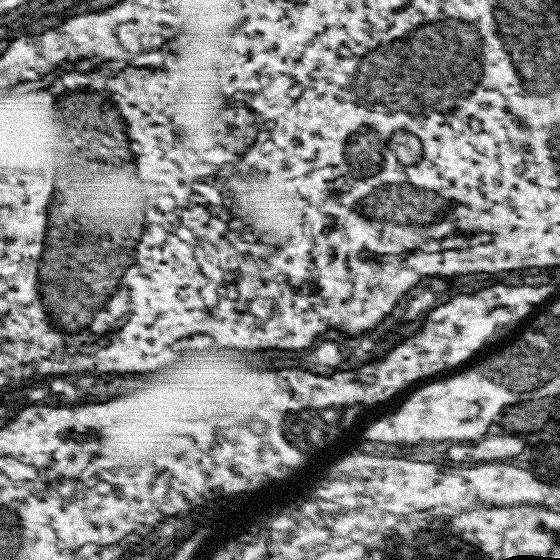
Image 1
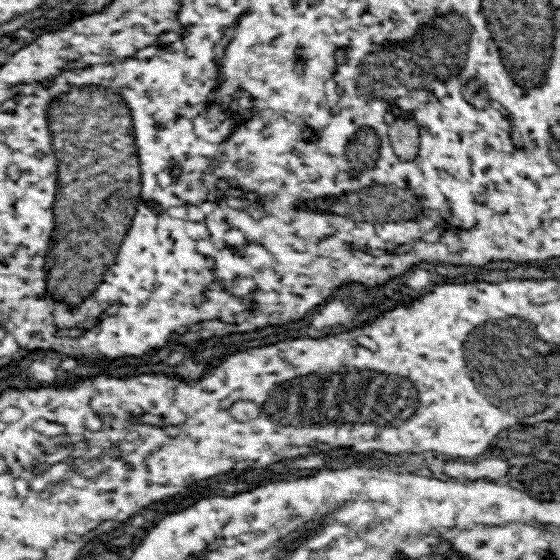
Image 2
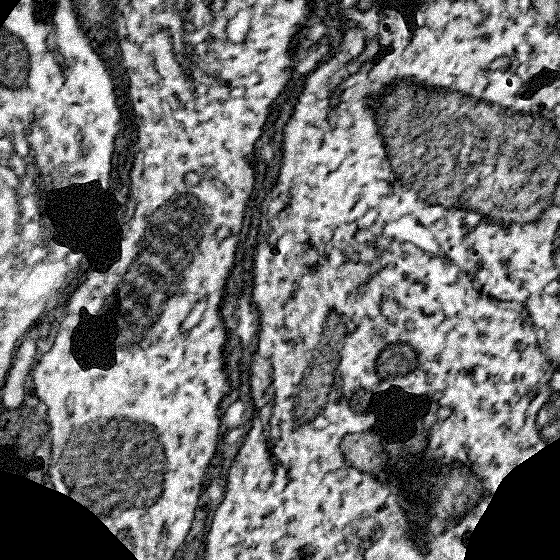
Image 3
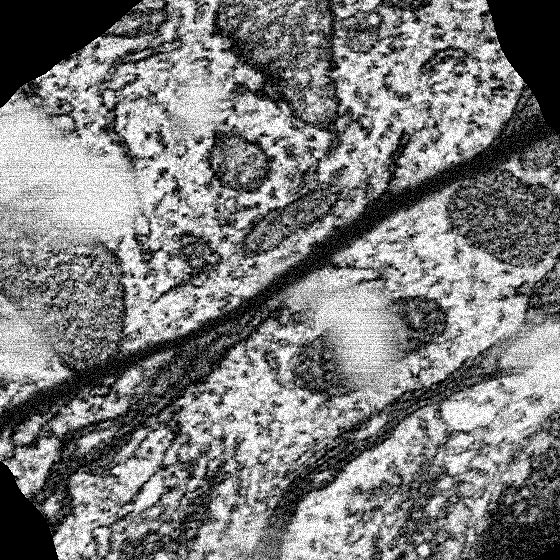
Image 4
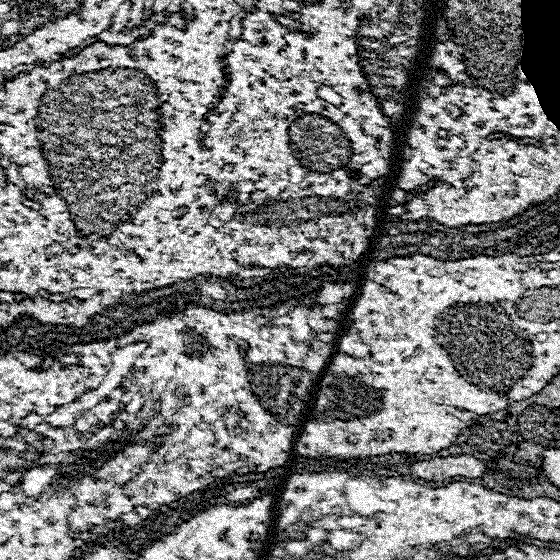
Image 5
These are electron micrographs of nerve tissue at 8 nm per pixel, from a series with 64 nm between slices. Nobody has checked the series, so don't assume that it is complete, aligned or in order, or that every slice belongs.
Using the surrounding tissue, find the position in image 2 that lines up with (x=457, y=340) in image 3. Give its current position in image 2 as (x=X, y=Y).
(x=272, y=87)

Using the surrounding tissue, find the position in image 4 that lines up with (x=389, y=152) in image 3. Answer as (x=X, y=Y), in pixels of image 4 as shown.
(x=122, y=336)

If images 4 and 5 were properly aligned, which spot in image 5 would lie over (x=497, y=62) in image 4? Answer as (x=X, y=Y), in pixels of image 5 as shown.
(x=550, y=166)

